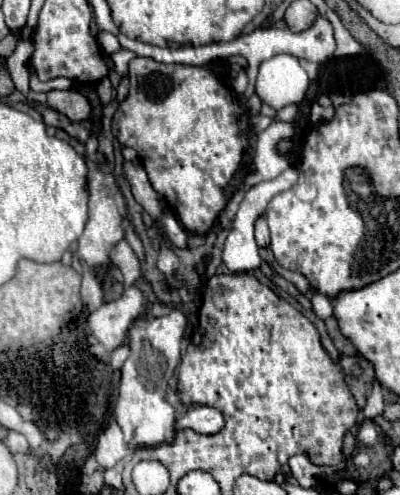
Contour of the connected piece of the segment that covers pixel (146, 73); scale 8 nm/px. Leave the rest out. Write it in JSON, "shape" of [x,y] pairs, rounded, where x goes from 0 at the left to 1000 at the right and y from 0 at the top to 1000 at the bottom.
{"shape":[[[335,115],[320,131],[320,152],[325,188],[285,228],[280,269],[305,293],[340,301],[380,378],[435,418],[460,463],[485,475],[510,475],[565,418],[560,378],[605,325],[620,289],[615,228],[575,184],[510,135],[415,131],[375,115]]]}

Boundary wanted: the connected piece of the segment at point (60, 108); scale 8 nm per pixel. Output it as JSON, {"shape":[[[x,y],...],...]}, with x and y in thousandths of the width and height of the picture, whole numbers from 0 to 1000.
{"shape":[[[120,184],[115,188],[115,208],[125,220],[140,220],[145,228],[165,232],[180,244],[205,244],[225,232],[225,212],[210,192],[195,184]]]}

